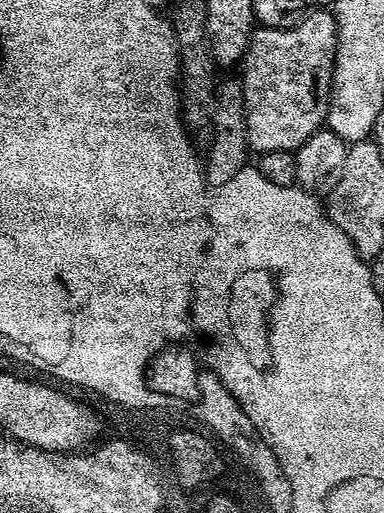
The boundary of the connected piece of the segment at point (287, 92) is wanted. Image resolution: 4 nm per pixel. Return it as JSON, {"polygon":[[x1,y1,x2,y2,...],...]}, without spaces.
{"polygon":[[296,22,289,28,268,28,265,26,255,27,250,34,250,45,246,48,244,65,246,69,242,72,240,83,246,101,246,142,251,149,254,148,258,154,267,152,297,153,298,147,316,131,320,124,320,112,314,104,306,105,307,94,312,94,312,74,280,74,280,58,292,48,292,38,296,30]]}

